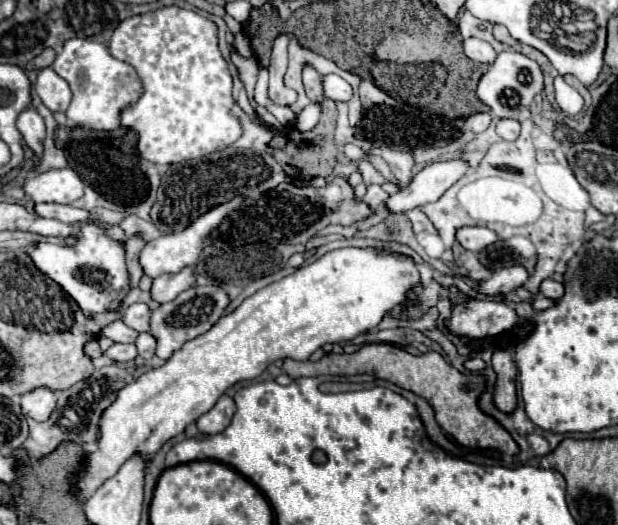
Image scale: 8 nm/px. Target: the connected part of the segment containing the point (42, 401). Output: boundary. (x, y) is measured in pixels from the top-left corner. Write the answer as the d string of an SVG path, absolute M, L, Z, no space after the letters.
M36 388L28 394L22 396L22 412L26 416L30 416L36 422L44 422L46 418L50 418L54 406L56 406L56 396L52 390L48 388Z

